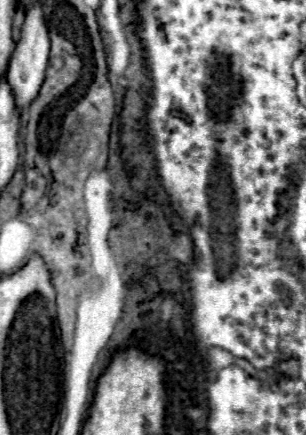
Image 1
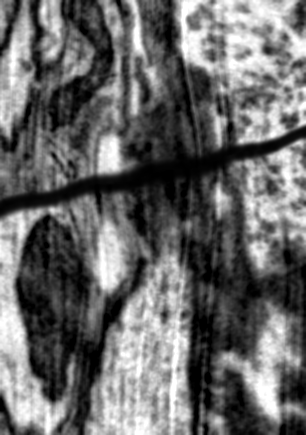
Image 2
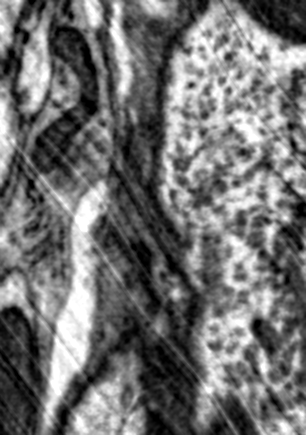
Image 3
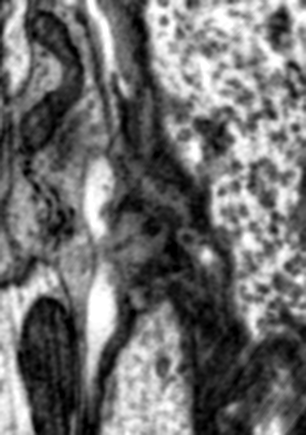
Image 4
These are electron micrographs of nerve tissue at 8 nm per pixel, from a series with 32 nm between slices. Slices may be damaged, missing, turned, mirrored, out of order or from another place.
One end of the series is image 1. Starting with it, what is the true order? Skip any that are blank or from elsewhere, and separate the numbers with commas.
1, 3, 4, 2

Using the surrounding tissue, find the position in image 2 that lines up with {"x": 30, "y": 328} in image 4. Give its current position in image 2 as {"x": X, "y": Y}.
{"x": 32, "y": 250}

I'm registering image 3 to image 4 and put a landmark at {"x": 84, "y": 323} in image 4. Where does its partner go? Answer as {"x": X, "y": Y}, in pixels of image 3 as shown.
{"x": 50, "y": 345}

